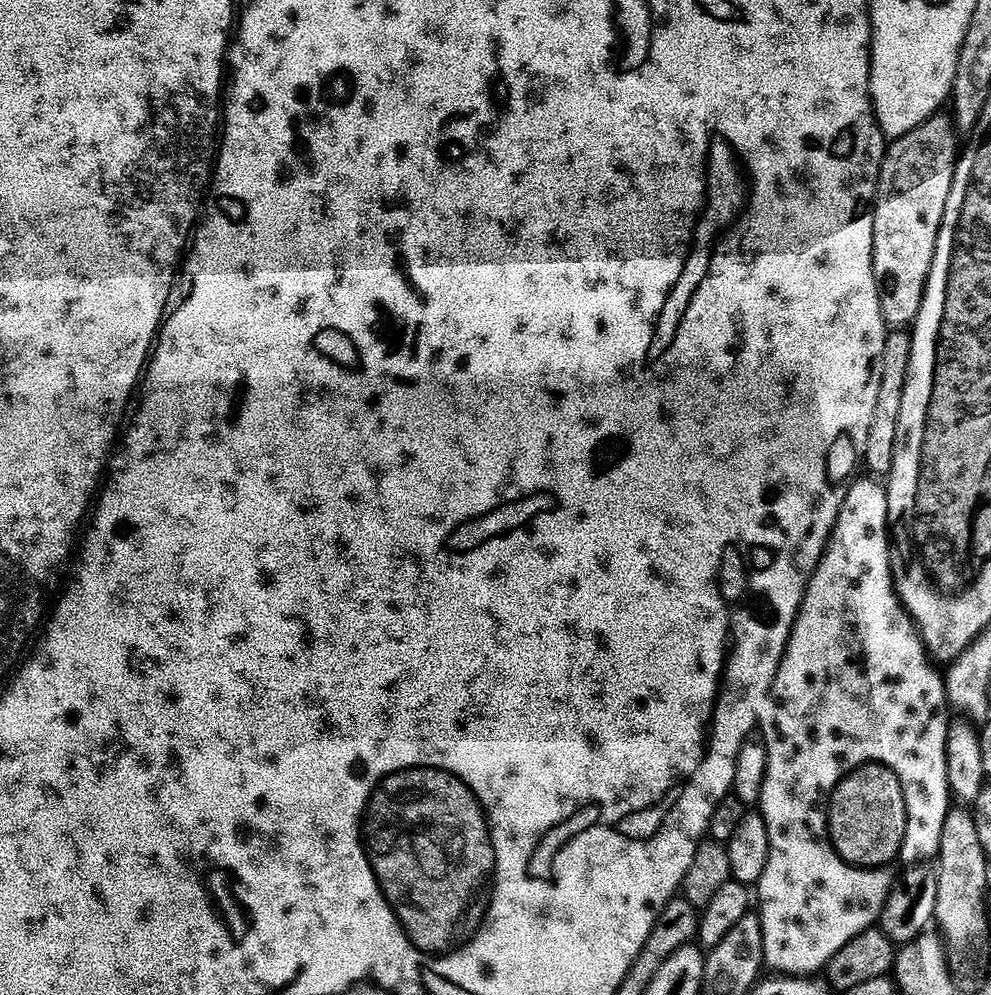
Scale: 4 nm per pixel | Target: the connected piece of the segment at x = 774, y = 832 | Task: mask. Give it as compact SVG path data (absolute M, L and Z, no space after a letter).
M867 479L858 481L853 488L849 487L845 491L832 538L824 549L824 557L816 567L815 574L808 582L800 613L796 616L780 669L772 683L771 697L760 712L758 725L758 732L764 737L768 755L768 769L759 807L764 813L772 847L770 858L766 862L766 870L762 870L762 878L754 888L755 899L756 896L760 899L758 917L764 939L764 963L768 968L773 968L773 973L797 978L808 978L821 973L827 969L828 961L833 960L854 938L858 938L858 934L881 923L884 905L892 893L894 881L901 869L905 866L919 865L928 860L927 856L935 857L939 853L942 830L950 811L950 803L948 804L950 707L945 677L941 669L934 666L930 659L928 650L924 647L924 639L920 637L916 623L900 603L896 583L892 581L888 489L879 479Z

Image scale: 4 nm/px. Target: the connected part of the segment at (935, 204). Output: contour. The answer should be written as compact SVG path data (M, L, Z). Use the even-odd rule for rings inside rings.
M944 114L932 116L902 139L887 145L874 214L874 274L880 285L880 304L885 323L892 328L913 325L920 313L923 296L938 246L940 227L946 214L958 161L958 129Z

